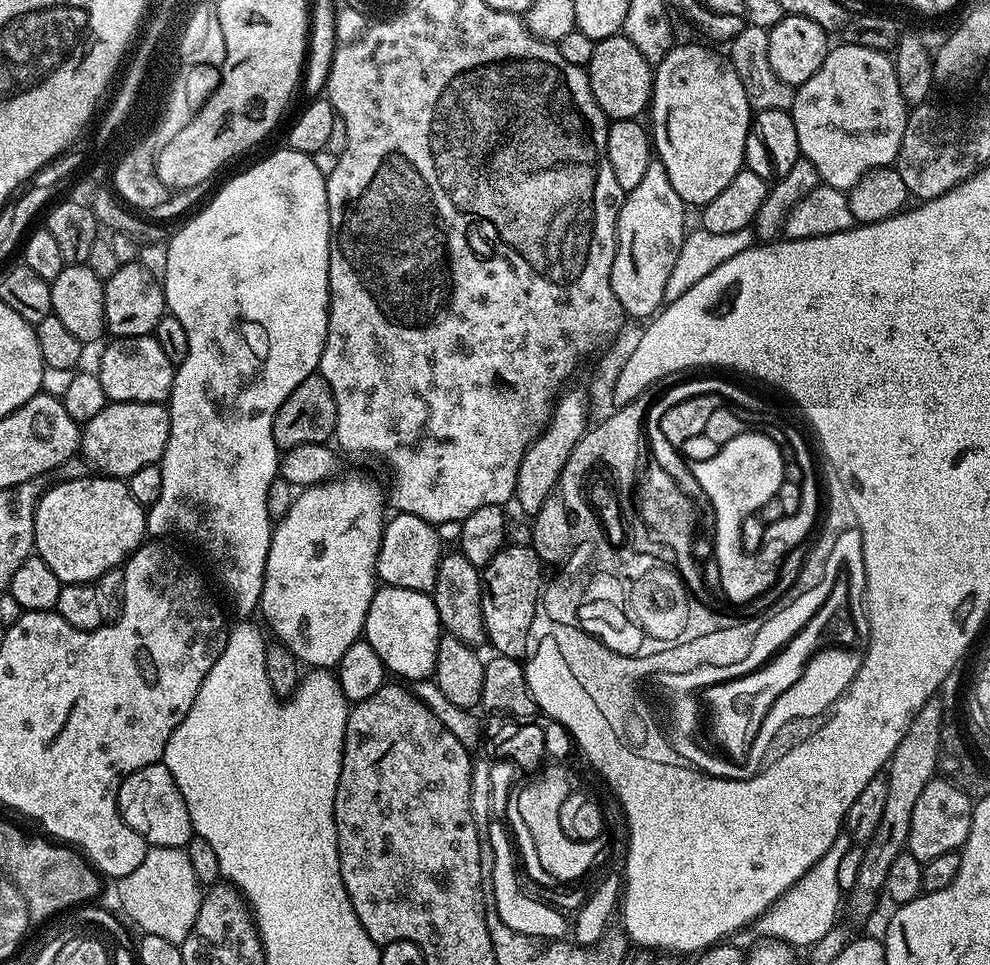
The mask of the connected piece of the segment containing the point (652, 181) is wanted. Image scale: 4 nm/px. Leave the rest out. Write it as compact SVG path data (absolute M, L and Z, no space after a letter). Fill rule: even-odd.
M653 158L650 166L646 166L646 174L638 181L634 190L626 193L616 223L616 257L610 270L610 286L614 290L614 298L622 306L625 317L641 322L647 321L664 307L666 301L666 282L674 270L674 261L678 258L678 250L682 250L682 242L686 235L684 228L684 211L686 205L678 198L678 190L670 183L670 174L666 174L666 166L658 158Z

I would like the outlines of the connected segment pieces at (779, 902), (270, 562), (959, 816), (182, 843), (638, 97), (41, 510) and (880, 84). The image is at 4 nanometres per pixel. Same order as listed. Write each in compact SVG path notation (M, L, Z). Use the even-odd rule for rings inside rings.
M842 834L832 845L822 859L813 866L786 894L776 899L775 904L756 921L754 928L762 932L762 936L772 940L783 940L793 949L807 949L816 944L826 932L838 924L836 915L840 912L840 896L842 890L838 886L838 865L842 863L842 854L853 847L851 836Z
M344 476L333 478L324 483L316 484L312 487L305 487L296 497L296 501L290 506L286 513L286 518L275 521L272 529L272 541L270 550L266 558L266 574L264 575L264 585L260 595L259 615L264 615L266 623L272 627L272 632L279 643L285 644L300 661L301 665L312 670L332 670L339 664L342 654L350 650L350 646L355 640L361 639L366 614L370 610L370 602L374 598L378 587L378 577L376 575L376 563L378 562L378 550L382 542L386 515L384 516L384 504L386 508L386 492L379 488L368 476Z
M934 778L926 786L926 790L922 790L922 795L918 797L918 802L914 805L914 818L910 818L910 834L906 845L907 851L914 854L914 858L918 858L921 862L927 862L938 858L942 854L950 854L951 852L963 849L966 838L970 834L970 826L972 825L972 810L974 801L964 789L952 783L947 778Z
M164 763L142 766L122 782L118 790L118 806L126 826L137 832L149 846L154 848L187 849L194 835L190 822L190 810L186 810L186 798L178 790L178 782Z
M617 34L597 43L590 62L586 65L588 85L609 121L634 120L643 117L652 98L653 65L642 58L638 46L622 34Z
M89 474L48 487L36 504L34 552L58 574L61 585L96 582L107 571L121 567L145 543L146 510L134 502L123 479Z
M843 42L829 47L826 58L822 62L822 66L818 66L818 70L805 84L796 88L796 97L791 106L792 121L794 122L794 130L798 130L798 146L800 147L800 155L803 159L814 162L814 166L818 170L821 181L830 185L831 188L839 188L847 190L854 187L872 168L886 168L896 163L896 155L902 146L902 134L906 134L906 122L910 111L909 105L904 103L902 98L902 90L898 86L898 78L896 77L896 65L893 57L887 52L879 52L873 48L866 46L854 46Z

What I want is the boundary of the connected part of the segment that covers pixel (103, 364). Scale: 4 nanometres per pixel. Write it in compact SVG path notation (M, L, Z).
M155 335L116 338L108 343L112 344L106 345L104 353L100 356L98 375L111 403L154 402L164 404L171 397L176 370L170 358L166 358L162 346L158 346Z

